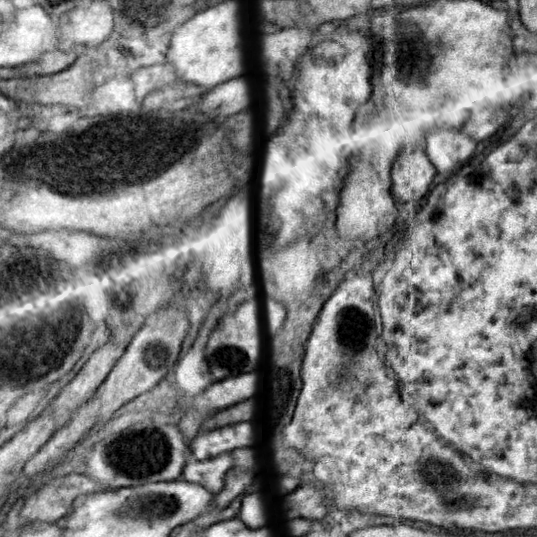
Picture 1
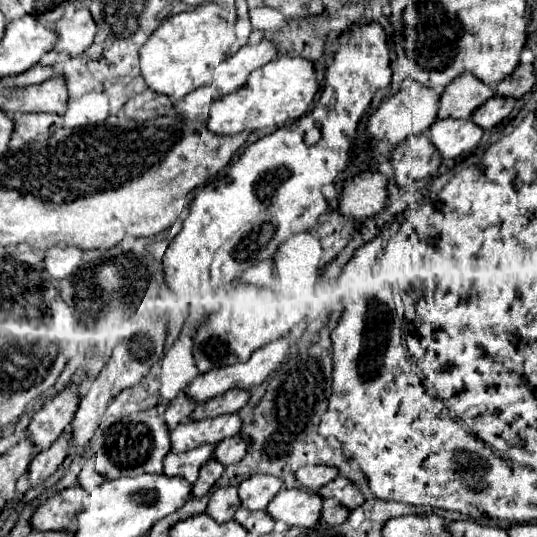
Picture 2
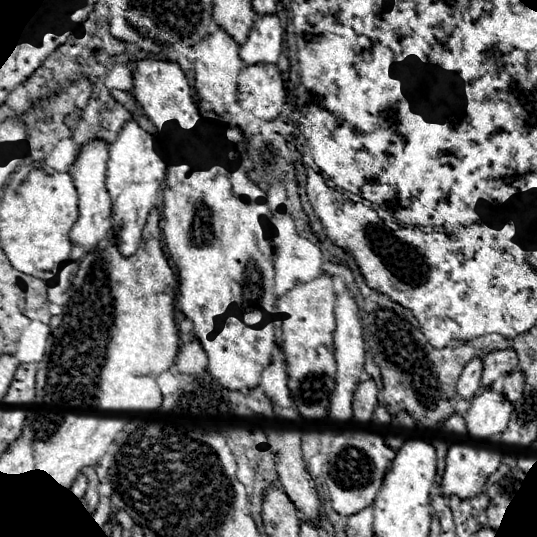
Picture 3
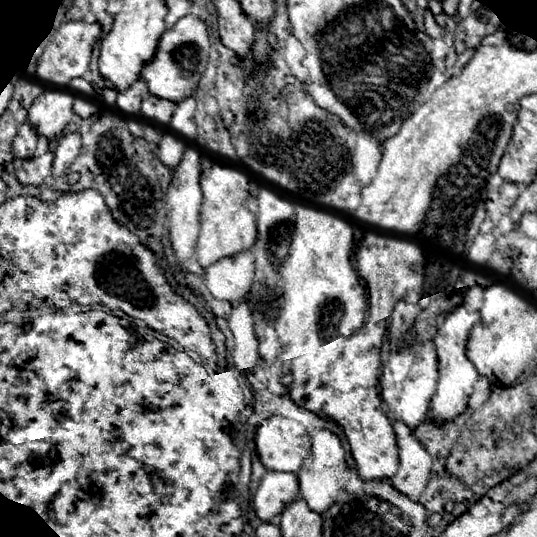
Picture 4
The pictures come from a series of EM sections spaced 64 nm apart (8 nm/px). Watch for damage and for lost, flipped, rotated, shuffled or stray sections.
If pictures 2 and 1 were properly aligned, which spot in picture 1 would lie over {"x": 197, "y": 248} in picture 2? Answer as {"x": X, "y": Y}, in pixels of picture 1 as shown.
{"x": 230, "y": 253}

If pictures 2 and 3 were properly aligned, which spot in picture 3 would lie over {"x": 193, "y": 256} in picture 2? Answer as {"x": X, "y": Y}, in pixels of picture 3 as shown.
{"x": 230, "y": 343}

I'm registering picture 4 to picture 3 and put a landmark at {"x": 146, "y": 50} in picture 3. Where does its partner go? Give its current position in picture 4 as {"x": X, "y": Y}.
{"x": 390, "y": 489}

